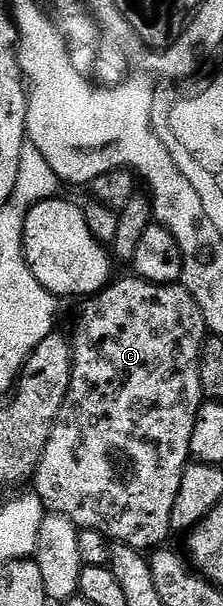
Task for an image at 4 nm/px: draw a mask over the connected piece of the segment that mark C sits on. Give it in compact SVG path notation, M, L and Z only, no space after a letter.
M135 275L125 281L113 280L107 288L100 290L91 299L83 302L84 310L70 332L72 343L72 378L66 399L52 424L40 461L34 474L34 492L40 496L48 513L69 517L80 529L93 529L113 542L129 545L141 551L152 551L163 546L168 533L173 532L172 512L174 499L178 499L178 487L182 483L184 468L190 464L190 435L194 435L194 423L205 400L200 382L200 349L204 345L206 326L204 316L190 291L183 284L156 285Z

